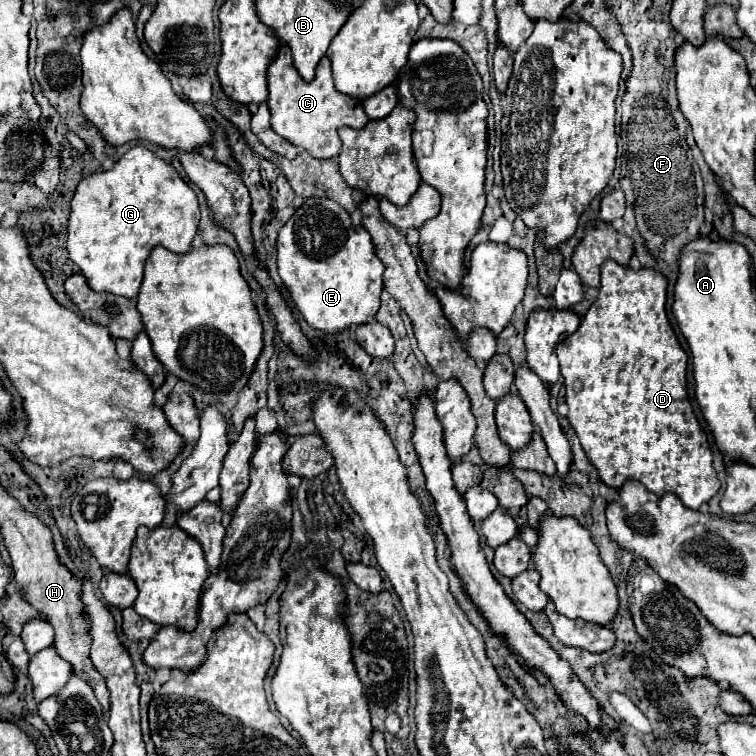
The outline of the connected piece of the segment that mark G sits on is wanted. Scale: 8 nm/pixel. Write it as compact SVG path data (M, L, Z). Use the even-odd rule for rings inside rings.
M144 146L130 148L108 172L92 174L78 184L72 198L68 224L68 258L82 270L88 286L94 292L110 292L124 298L136 298L142 284L144 262L152 248L164 246L174 254L186 254L192 248L200 222L198 198L192 188L180 178L172 164L158 158Z

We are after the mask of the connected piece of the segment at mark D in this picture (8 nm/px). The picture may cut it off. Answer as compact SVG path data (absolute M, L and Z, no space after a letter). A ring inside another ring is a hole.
M606 260L606 264L602 264L602 286L600 286L600 294L596 298L596 302L590 306L590 310L586 312L586 316L580 322L580 328L568 336L564 342L558 344L556 354L560 360L560 374L564 376L564 386L566 386L566 404L568 404L568 422L574 428L588 460L594 464L594 468L600 474L600 480L604 484L608 484L614 490L620 490L622 484L626 480L638 480L640 484L644 484L650 492L654 492L656 496L664 496L666 492L676 494L682 504L690 510L698 510L702 504L706 504L712 496L718 494L720 490L720 480L716 476L714 470L714 454L710 450L708 444L708 436L702 432L700 422L696 420L696 414L688 402L688 394L686 394L686 362L688 356L682 350L682 346L678 344L678 338L668 322L666 316L666 286L668 280L656 272L654 268L642 268L638 272L634 272L630 266L620 266L614 260Z

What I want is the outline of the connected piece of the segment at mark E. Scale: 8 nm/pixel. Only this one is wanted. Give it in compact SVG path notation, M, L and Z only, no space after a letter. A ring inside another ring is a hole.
M308 198L292 218L284 224L284 228L278 232L278 274L282 282L286 284L296 308L304 316L304 320L324 332L324 334L336 334L346 328L360 326L374 322L376 312L380 308L380 292L382 292L382 272L384 264L376 256L372 238L366 228L354 226L350 220L350 214L342 210L336 202L328 198Z

